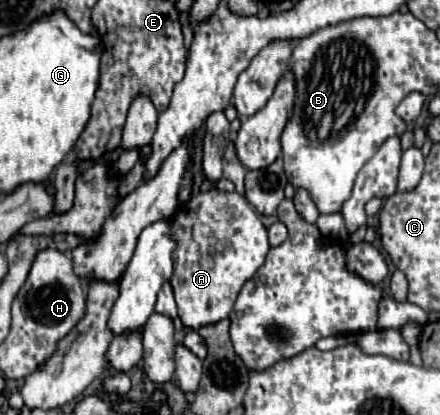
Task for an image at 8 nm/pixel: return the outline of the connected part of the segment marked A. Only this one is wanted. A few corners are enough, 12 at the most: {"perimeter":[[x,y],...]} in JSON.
{"perimeter":[[198,192],[170,220],[182,324],[230,316],[268,230],[238,192]]}

